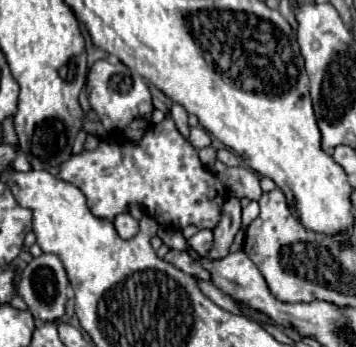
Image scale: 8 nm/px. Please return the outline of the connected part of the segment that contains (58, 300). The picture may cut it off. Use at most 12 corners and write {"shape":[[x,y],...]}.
{"shape":[[41,254],[23,268],[17,292],[35,322],[65,314],[61,260]]}

